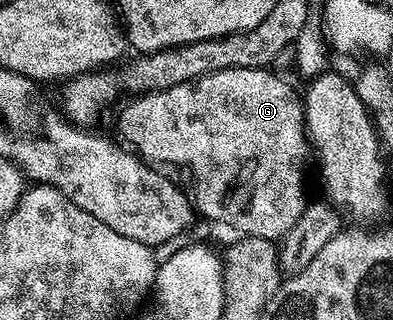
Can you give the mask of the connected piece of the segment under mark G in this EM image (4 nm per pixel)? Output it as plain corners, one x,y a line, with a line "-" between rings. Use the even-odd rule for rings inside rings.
226,67
220,71
211,71
208,75
200,75
189,83
178,83
172,87
166,87
160,91
149,91
136,94
119,111
119,131
123,134
122,142
145,163
163,165
168,163
171,167
191,167
191,179
195,182
193,190
193,206
200,216
212,219
215,223
224,223
227,227
239,231
240,236
261,237
272,241
282,240
293,225
297,225
297,217
301,217
303,210
307,208
309,196
307,196
307,159
309,163
309,140
307,127
303,123
303,100
300,92
294,91
285,80
274,70
262,67

